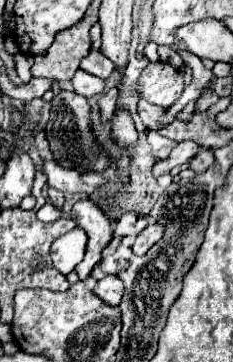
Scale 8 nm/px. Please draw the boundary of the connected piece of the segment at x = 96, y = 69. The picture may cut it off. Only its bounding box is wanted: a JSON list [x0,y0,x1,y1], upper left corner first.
[80,49,114,79]

